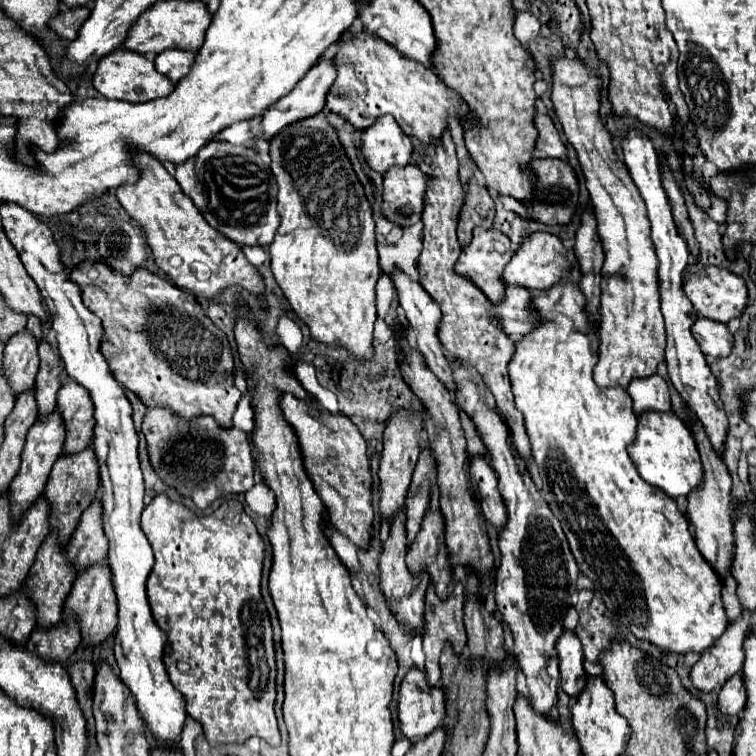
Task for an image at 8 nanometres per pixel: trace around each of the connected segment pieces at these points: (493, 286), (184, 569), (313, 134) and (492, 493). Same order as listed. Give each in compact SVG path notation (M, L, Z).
M475 227L473 229L473 241L471 241L471 245L463 247L461 257L455 263L455 271L459 275L467 275L475 285L479 285L479 289L483 289L483 293L487 293L487 297L493 303L499 303L499 301L503 301L503 293L505 293L505 287L507 287L501 273L503 273L503 269L507 267L507 263L511 261L513 255L515 255L515 249L513 249L507 235L503 235L497 229Z
M155 495L143 509L141 527L155 553L155 565L147 579L151 613L167 633L165 667L173 687L187 699L189 717L203 725L211 745L243 743L251 735L265 739L269 745L279 745L281 737L273 711L277 675L273 631L259 587L265 547L245 507L231 499L217 513L199 517L167 495Z
M323 113L295 121L295 125L287 125L287 129L277 133L269 143L271 171L279 185L277 211L281 215L281 225L273 243L269 245L271 269L277 285L291 303L291 309L309 325L313 339L331 347L345 347L351 351L351 355L369 359L373 355L373 323L377 319L375 283L381 275L381 269L375 243L373 211L371 203L367 201L365 187L345 155L337 129Z
M481 455L473 457L473 461L471 461L471 481L475 481L475 485L477 485L477 499L479 499L483 517L497 531L501 531L503 525L507 523L505 503L497 489L497 475L495 475L493 467L489 465L489 461L483 459Z

